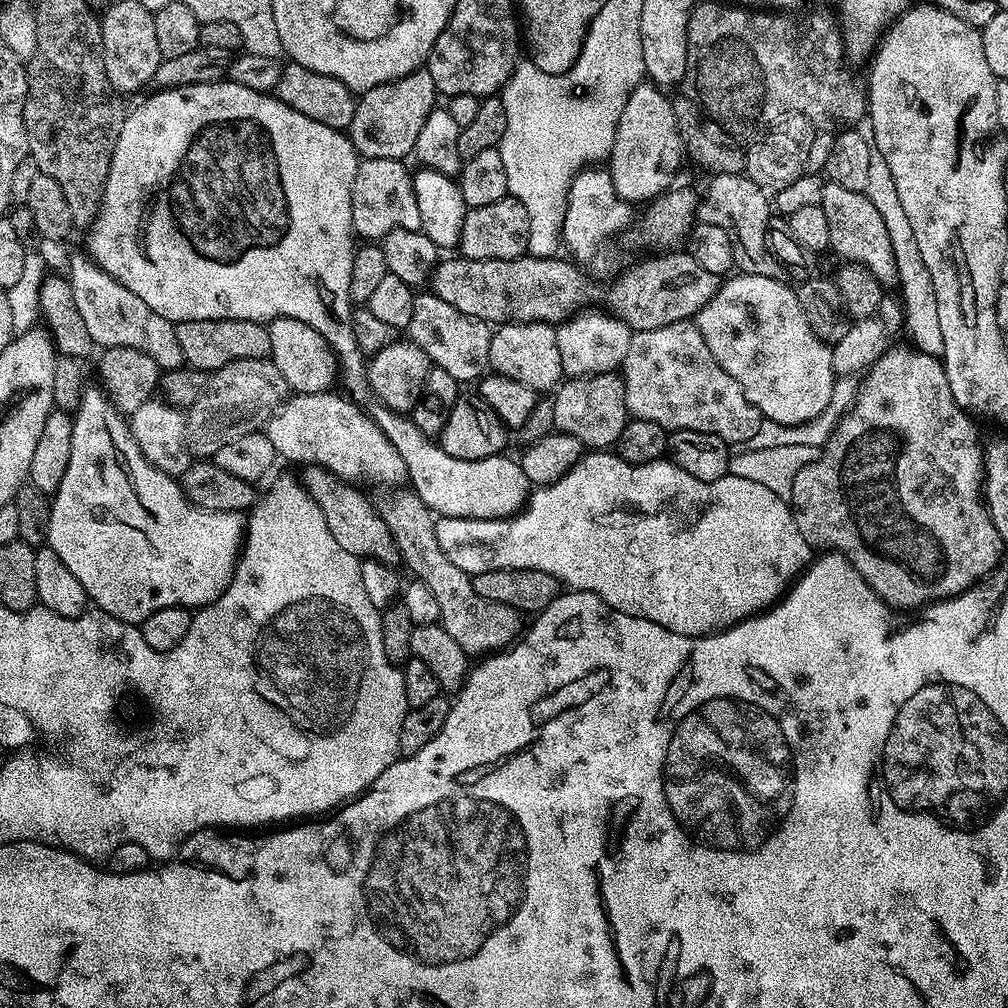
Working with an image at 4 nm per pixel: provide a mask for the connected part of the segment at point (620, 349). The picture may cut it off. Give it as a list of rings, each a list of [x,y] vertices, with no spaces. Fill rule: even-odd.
[[[581,310],[556,328],[558,354],[562,358],[565,377],[597,376],[603,372],[616,372],[630,350],[633,331],[615,314]]]

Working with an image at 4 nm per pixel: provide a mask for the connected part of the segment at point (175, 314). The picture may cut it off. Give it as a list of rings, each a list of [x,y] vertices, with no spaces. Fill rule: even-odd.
[[[227,78],[217,80],[215,84],[187,84],[181,88],[162,88],[153,91],[153,93],[153,96],[146,97],[133,112],[131,109],[124,117],[122,134],[118,134],[118,146],[114,146],[114,154],[110,162],[110,174],[104,187],[104,201],[100,204],[100,215],[96,217],[91,228],[87,229],[86,232],[86,236],[88,236],[87,255],[102,270],[106,270],[106,274],[110,274],[115,280],[122,282],[122,286],[134,290],[134,294],[138,294],[138,298],[142,298],[142,302],[146,302],[146,306],[150,306],[150,310],[162,314],[162,318],[173,322],[182,320],[258,320],[271,322],[279,318],[279,316],[282,318],[294,318],[298,322],[306,322],[306,326],[318,330],[318,334],[322,334],[322,338],[326,338],[326,342],[332,346],[332,351],[339,357],[338,376],[342,384],[344,380],[345,389],[343,388],[343,391],[353,401],[363,401],[363,396],[367,397],[370,392],[368,386],[368,365],[363,350],[361,350],[354,338],[354,326],[352,325],[354,305],[350,298],[350,270],[352,269],[352,258],[354,255],[354,243],[352,244],[352,240],[354,241],[354,233],[352,231],[352,191],[354,190],[354,174],[358,170],[361,157],[358,155],[351,139],[339,128],[322,126],[322,122],[314,122],[314,118],[306,118],[306,114],[298,114],[298,110],[290,110],[290,106],[286,106],[280,100],[277,100],[275,95],[259,92],[258,90],[250,90],[246,86],[235,84],[233,80]]]

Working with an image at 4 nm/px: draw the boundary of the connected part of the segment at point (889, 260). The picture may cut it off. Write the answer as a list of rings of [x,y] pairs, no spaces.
[[[825,183],[822,190],[822,210],[826,210],[826,222],[830,226],[831,251],[837,252],[841,261],[866,266],[885,286],[899,281],[898,266],[894,262],[894,249],[890,246],[890,234],[886,231],[886,221],[878,214],[874,202],[867,194],[846,190],[846,186]]]

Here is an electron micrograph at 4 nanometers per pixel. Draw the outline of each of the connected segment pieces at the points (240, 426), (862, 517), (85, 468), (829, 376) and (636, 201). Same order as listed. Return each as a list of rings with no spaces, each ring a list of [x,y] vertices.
[[[242,358],[222,366],[209,375],[208,389],[194,401],[191,408],[187,409],[188,451],[196,458],[215,457],[216,452],[222,450],[222,446],[242,438],[242,434],[261,431],[289,395],[290,389],[286,378],[282,378],[282,370],[278,370],[278,366],[274,366],[271,359]]]
[[[900,348],[897,352],[887,351],[867,373],[868,382],[863,383],[854,405],[835,425],[815,463],[806,465],[798,474],[790,497],[790,507],[798,522],[798,530],[802,530],[802,538],[806,538],[813,549],[837,552],[840,556],[845,556],[854,570],[862,574],[865,582],[897,610],[919,610],[925,604],[934,604],[937,600],[948,600],[962,594],[973,584],[991,577],[1005,555],[1006,548],[1006,542],[1000,537],[998,530],[994,530],[994,522],[984,504],[984,453],[982,444],[976,441],[973,417],[960,408],[958,402],[954,402],[954,394],[950,394],[950,382],[946,382],[943,363],[935,356],[927,356],[919,350],[908,348]]]
[[[100,386],[85,387],[84,395],[80,398],[80,405],[77,406],[72,421],[70,466],[66,466],[66,474],[62,476],[62,482],[51,497],[50,503],[52,509],[48,523],[47,547],[52,548],[54,554],[58,554],[58,558],[62,558],[66,570],[70,570],[70,574],[74,574],[74,578],[78,578],[78,582],[82,582],[82,590],[86,590],[89,601],[99,611],[124,620],[127,624],[139,626],[144,623],[146,618],[150,618],[150,614],[154,614],[154,610],[162,610],[166,606],[199,610],[206,607],[207,604],[212,604],[227,590],[228,584],[232,581],[236,561],[244,543],[245,517],[239,512],[207,512],[204,509],[196,508],[183,492],[177,477],[167,476],[165,472],[155,468],[145,458],[134,438],[131,423],[126,419],[125,413],[120,412],[112,405],[108,393]]]
[[[733,275],[694,322],[718,366],[744,388],[763,419],[797,425],[825,415],[837,379],[832,349],[810,330],[791,283],[769,276]]]
[[[651,82],[639,84],[630,94],[630,98],[622,110],[622,118],[618,121],[618,130],[610,153],[612,162],[609,161],[608,168],[612,174],[615,189],[618,190],[623,200],[633,206],[639,206],[643,200],[651,202],[673,187],[675,180],[672,179],[675,178],[676,171],[680,168],[680,159],[683,161],[686,156],[682,147],[678,122],[674,118],[672,100],[664,96],[667,96],[665,89]]]

